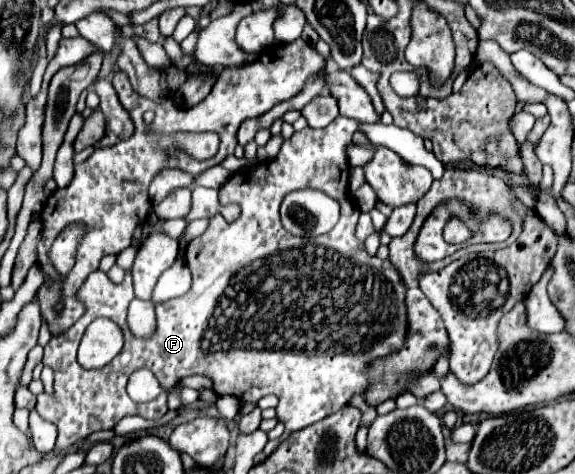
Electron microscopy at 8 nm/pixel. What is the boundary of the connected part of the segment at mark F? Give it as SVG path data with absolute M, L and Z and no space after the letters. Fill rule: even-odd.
M338 116L330 126L322 128L322 130L304 128L304 130L300 130L300 132L294 132L292 138L284 140L284 144L282 144L282 148L280 148L280 152L278 152L278 156L276 156L274 160L270 160L270 162L258 162L258 164L246 166L246 168L242 168L240 172L232 174L232 178L220 188L220 196L218 196L218 198L220 198L220 204L222 204L222 206L226 206L226 204L230 204L230 202L238 202L238 204L242 206L242 216L240 216L234 224L226 224L220 214L212 216L208 230L206 230L202 236L194 238L194 240L188 244L188 248L186 248L186 262L188 262L188 266L190 266L190 270L192 270L192 290L188 290L188 292L186 292L184 296L180 296L180 298L172 298L172 300L166 300L166 302L162 302L162 304L156 304L156 332L154 332L150 338L136 338L136 336L128 330L126 312L128 312L128 304L134 300L132 274L130 274L130 270L126 272L126 278L124 278L120 284L110 282L110 278L108 278L102 270L96 270L96 272L92 272L92 276L88 276L88 280L84 282L84 288L80 288L80 300L82 300L84 306L86 306L86 314L84 314L74 326L70 326L70 330L62 332L62 334L58 334L58 336L52 336L50 342L46 344L46 348L44 348L44 364L54 370L54 392L52 392L52 394L40 394L40 396L38 396L38 406L36 406L36 410L38 410L38 414L40 414L44 420L50 420L50 422L54 422L54 424L58 426L58 432L60 432L60 434L58 434L58 442L56 442L56 452L68 450L72 444L76 444L78 440L90 436L92 432L114 428L124 416L130 416L130 414L136 414L136 416L142 416L142 418L160 418L160 416L164 416L166 410L168 410L168 393L182 378L192 376L192 374L210 376L210 378L214 380L214 392L218 392L218 394L232 394L232 396L236 396L236 398L240 400L242 406L248 404L248 402L258 402L260 396L266 396L266 394L270 394L270 392L280 398L278 408L276 408L276 418L278 418L280 422L284 422L285 431L278 439L278 442L266 444L262 451L266 455L272 454L272 452L286 440L286 436L290 436L292 432L296 432L296 430L308 426L308 424L314 422L314 420L322 420L322 418L326 418L326 416L338 412L340 408L344 408L346 404L350 404L350 400L352 400L354 394L364 394L364 392L368 390L368 378L366 378L366 374L368 374L368 368L372 366L372 362L378 360L378 358L390 356L390 354L394 354L394 352L398 352L398 350L402 348L402 344L404 344L404 340L406 340L406 332L408 332L408 312L406 312L406 302L404 302L404 300L406 300L406 286L404 286L404 282L402 282L402 278L400 278L396 266L390 264L390 260L380 260L378 256L372 256L372 264L362 264L362 260L360 260L360 256L362 256L366 250L364 250L364 242L360 242L360 240L356 238L356 234L354 234L354 228L356 228L356 222L358 222L358 216L360 216L360 208L358 208L358 204L356 204L352 198L348 198L350 166L348 166L348 158L346 158L346 146L352 142L352 134L356 132L356 128L358 128L358 122L352 120L352 118L346 118L346 116ZM308 186L312 186L312 188L316 188L316 190L322 190L322 192L326 192L328 196L334 196L334 198L342 204L342 216L340 216L338 224L332 228L332 232L322 234L322 236L316 236L316 238L298 238L298 236L292 236L292 234L288 234L288 232L284 230L284 226L280 224L278 208L280 208L282 198L284 198L288 192L300 190L300 188L308 188ZM96 316L106 316L106 318L114 320L114 322L122 328L122 332L124 332L124 348L122 348L122 352L120 352L110 364L106 364L102 370L86 370L86 368L82 368L82 366L78 364L78 360L76 360L76 350L78 350L80 338L82 338L82 334L84 334L84 328L86 328ZM138 368L150 368L150 370L156 374L158 382L160 382L163 393L160 394L154 402L138 404L138 402L134 402L134 400L128 400L126 384L128 384L130 374L132 374L134 370L138 370Z

